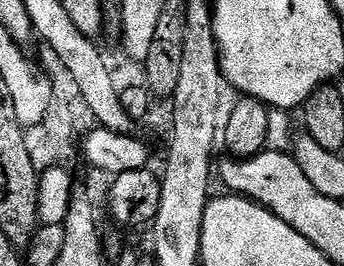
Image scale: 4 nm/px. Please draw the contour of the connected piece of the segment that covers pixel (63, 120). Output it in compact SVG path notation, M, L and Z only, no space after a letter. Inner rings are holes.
M42 44L39 47L39 59L51 79L51 91L47 93L42 119L35 125L28 126L23 132L23 142L29 154L29 159L35 170L43 174L51 168L64 166L73 155L77 147L75 131L81 137L96 128L97 122L90 108L82 98L74 76L67 70L57 51L53 47Z

